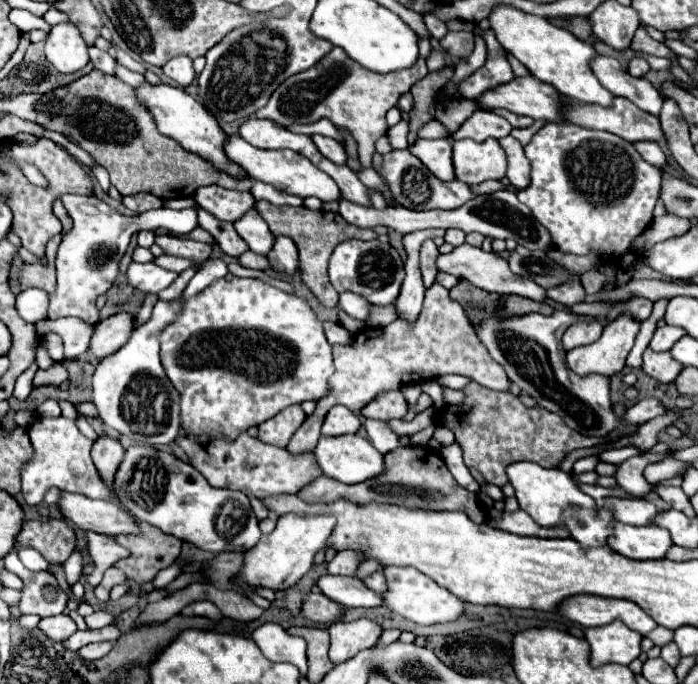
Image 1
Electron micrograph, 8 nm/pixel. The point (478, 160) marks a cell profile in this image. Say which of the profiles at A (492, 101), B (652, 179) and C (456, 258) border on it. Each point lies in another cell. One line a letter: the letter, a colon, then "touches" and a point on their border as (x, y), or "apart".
A: apart
B: apart
C: apart

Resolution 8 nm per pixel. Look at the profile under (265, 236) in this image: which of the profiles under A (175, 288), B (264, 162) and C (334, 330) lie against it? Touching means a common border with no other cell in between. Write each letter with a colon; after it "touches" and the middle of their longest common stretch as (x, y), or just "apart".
A: apart
B: apart
C: apart

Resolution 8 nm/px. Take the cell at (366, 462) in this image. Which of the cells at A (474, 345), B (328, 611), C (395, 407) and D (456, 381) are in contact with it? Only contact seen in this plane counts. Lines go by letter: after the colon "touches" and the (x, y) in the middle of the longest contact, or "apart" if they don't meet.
A: touches (316, 443)
B: apart
C: apart
D: apart

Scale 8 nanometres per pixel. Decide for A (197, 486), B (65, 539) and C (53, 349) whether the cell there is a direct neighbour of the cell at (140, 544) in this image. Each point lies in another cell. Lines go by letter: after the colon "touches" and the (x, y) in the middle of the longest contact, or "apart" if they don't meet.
A: touches (158, 528)
B: apart
C: apart

